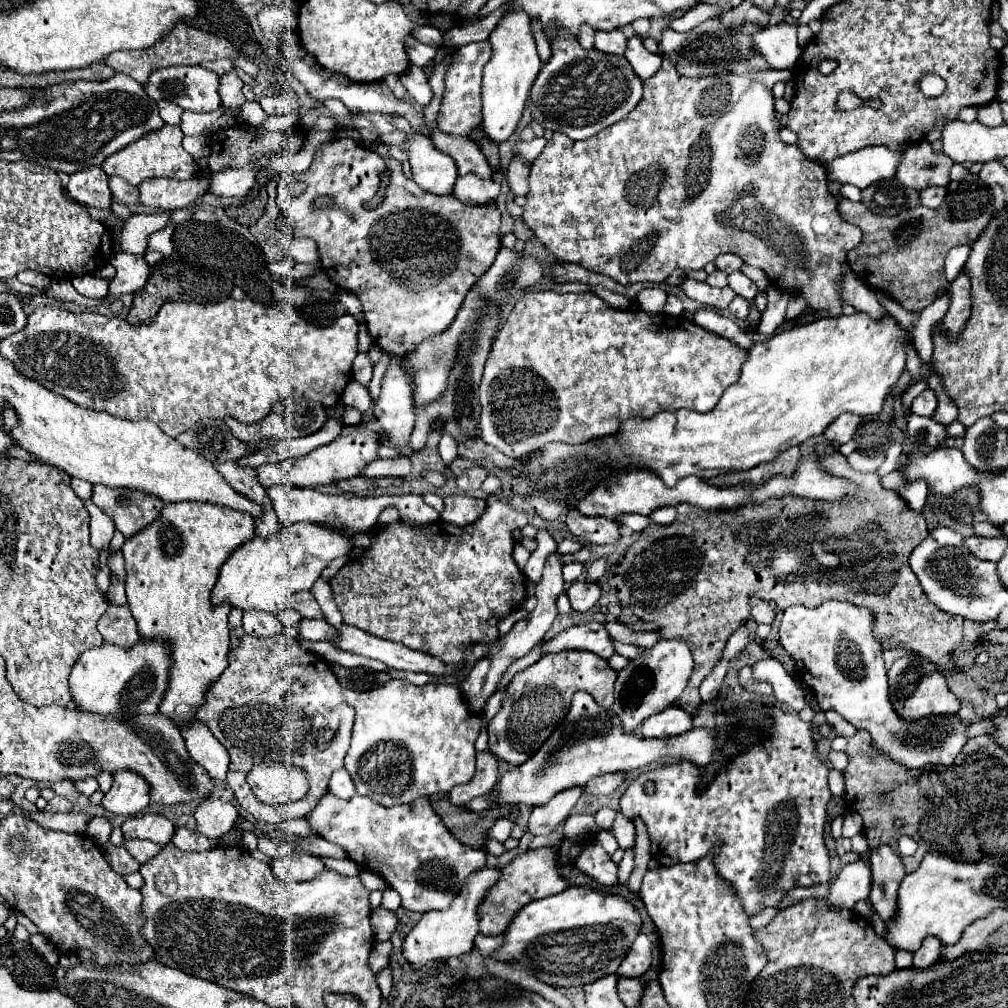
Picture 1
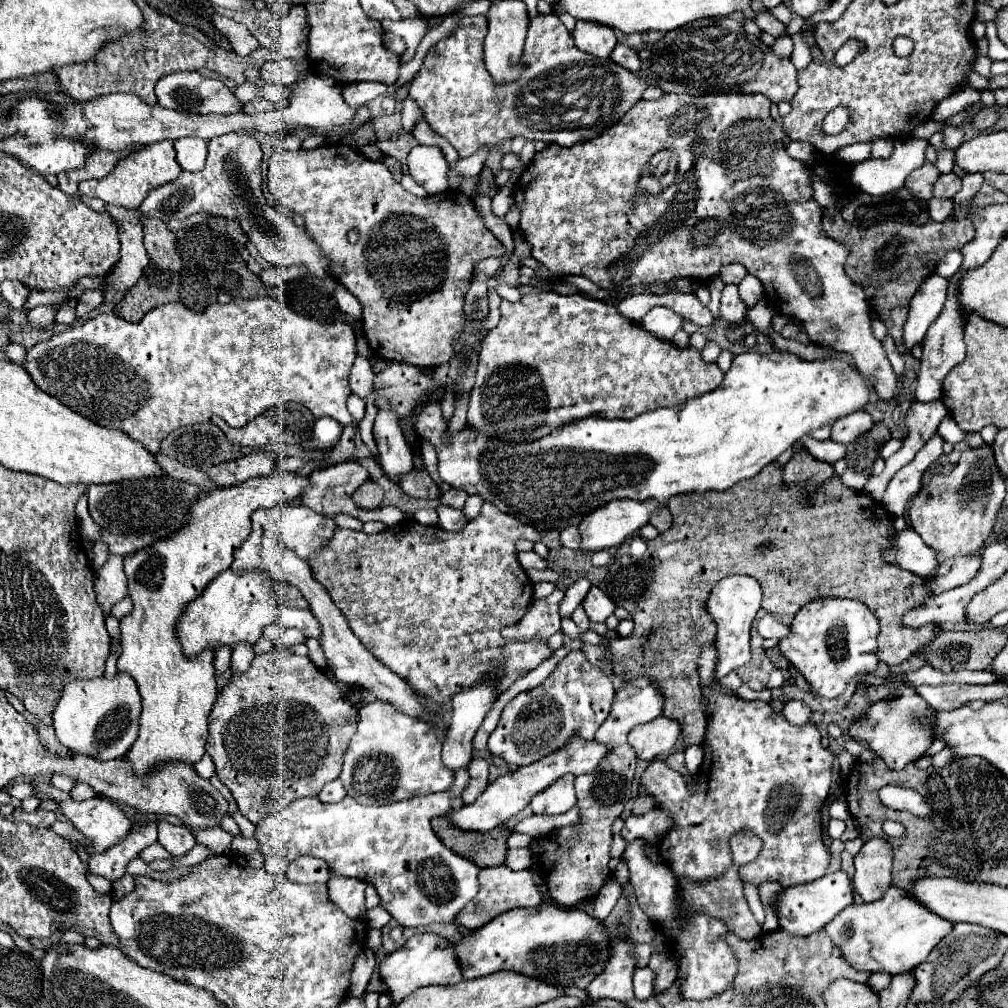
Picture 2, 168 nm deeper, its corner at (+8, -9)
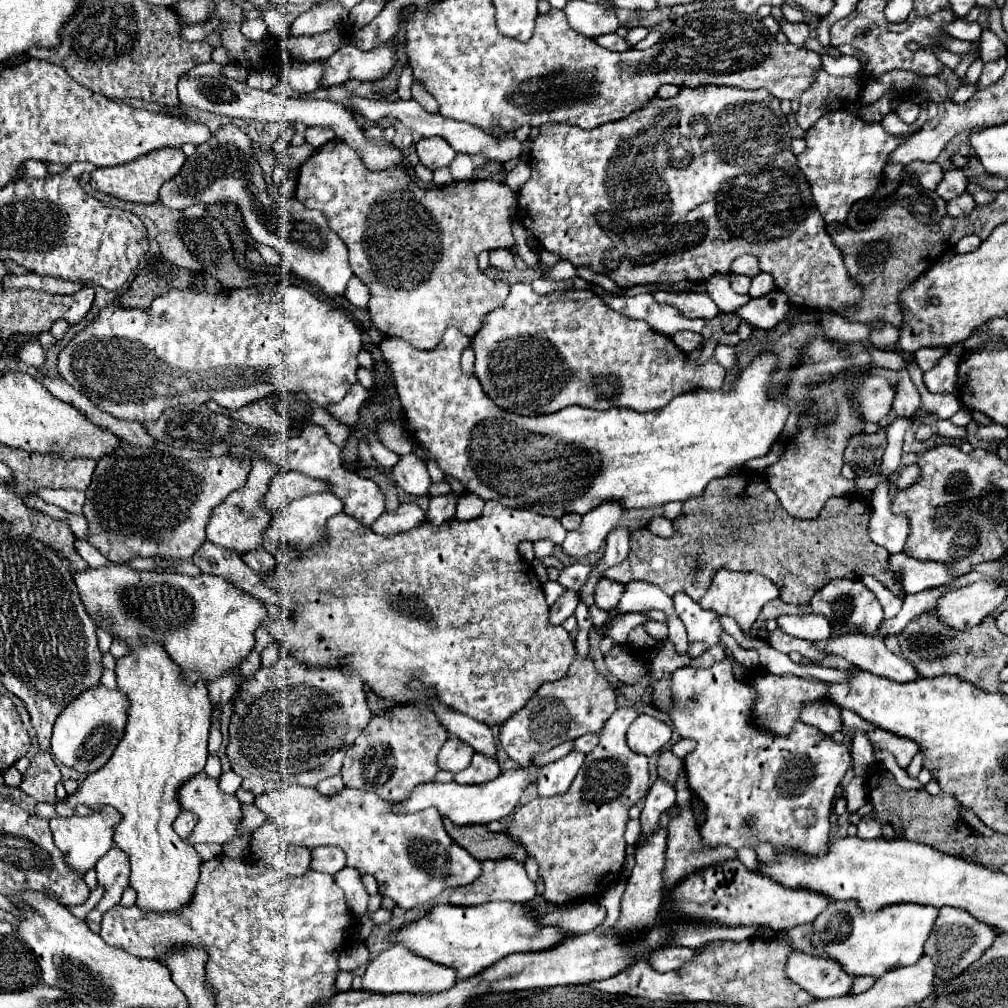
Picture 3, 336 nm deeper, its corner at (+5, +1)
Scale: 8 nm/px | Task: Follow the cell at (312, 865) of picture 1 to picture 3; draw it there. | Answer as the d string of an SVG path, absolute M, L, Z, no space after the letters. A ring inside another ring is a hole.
M316 847L316 849L312 849L312 861L310 861L312 871L334 875L344 867L346 867L346 857L344 857L344 851L340 851L338 847Z

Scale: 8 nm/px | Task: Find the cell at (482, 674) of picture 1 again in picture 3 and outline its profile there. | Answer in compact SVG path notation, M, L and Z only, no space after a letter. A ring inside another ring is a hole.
M446 741L438 753L438 767L452 773L460 773L470 765L472 755L474 755L474 749L468 743Z

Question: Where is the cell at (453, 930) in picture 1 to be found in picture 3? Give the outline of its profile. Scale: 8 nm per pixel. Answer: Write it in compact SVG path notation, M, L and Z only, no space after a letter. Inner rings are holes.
M396 943L370 961L362 987L376 993L440 993L450 989L454 983L456 971L452 971L452 967L434 963L426 957L414 957L410 949L404 949L404 945Z

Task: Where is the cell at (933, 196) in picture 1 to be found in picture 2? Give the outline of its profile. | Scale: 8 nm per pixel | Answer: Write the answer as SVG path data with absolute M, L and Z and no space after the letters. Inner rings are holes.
M931 199L929 201L929 215L933 221L943 221L943 219L949 219L949 215L953 213L955 205L951 199Z

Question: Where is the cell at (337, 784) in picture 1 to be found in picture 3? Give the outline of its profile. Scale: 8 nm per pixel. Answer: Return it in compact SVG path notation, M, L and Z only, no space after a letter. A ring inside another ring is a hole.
M334 775L334 777L328 777L324 781L320 781L316 785L316 789L322 793L322 795L332 795L340 789L344 789L344 781L342 781L342 775Z

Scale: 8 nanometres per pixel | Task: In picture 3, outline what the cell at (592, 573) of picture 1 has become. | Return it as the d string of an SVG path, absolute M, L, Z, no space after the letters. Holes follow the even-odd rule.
M566 589L558 601L550 607L550 621L560 625L562 621L566 621L570 615L574 615L574 609L578 607L578 593L572 589Z

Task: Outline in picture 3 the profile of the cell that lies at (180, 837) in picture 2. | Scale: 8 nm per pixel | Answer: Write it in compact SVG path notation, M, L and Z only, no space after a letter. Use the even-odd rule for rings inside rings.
M182 811L182 813L176 817L176 821L174 821L174 825L172 825L172 827L174 827L174 831L178 833L178 837L186 839L186 837L192 833L194 825L196 825L196 817L194 817L192 813Z

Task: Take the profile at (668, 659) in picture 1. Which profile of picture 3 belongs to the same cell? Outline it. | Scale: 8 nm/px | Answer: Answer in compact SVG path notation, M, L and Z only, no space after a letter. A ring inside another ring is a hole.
M620 707L604 723L600 743L586 755L572 789L564 795L534 797L514 813L508 825L508 835L520 841L528 855L538 861L546 901L564 903L584 895L598 895L620 877L626 855L624 827L628 809L646 797L650 789L648 759L630 751L624 737L636 715L634 707Z

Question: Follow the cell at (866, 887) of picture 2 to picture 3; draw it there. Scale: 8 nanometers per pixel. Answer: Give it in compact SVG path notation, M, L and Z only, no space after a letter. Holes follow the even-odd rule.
M862 821L858 825L858 837L860 839L882 839L882 827L878 821Z

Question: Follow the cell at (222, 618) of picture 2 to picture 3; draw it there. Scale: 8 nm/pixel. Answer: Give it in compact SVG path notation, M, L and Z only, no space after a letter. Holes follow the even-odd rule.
M110 565L76 573L74 581L88 613L100 627L112 619L112 633L126 639L132 649L140 645L140 637L160 641L168 655L182 665L188 681L214 681L238 667L254 649L254 631L268 617L266 607L256 597L216 575L190 577Z

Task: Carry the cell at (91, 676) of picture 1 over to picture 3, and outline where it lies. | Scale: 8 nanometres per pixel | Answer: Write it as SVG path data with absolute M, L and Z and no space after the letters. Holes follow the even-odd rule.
M102 683L86 689L58 715L52 733L52 753L56 761L68 765L80 773L92 773L100 769L114 753L116 745L124 737L128 723L130 701L120 689L106 689Z

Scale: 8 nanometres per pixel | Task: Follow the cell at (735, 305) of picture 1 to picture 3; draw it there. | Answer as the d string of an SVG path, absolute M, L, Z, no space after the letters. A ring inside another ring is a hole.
M730 275L730 281L732 281L732 289L736 293L748 293L748 287L750 287L750 277L746 275Z

